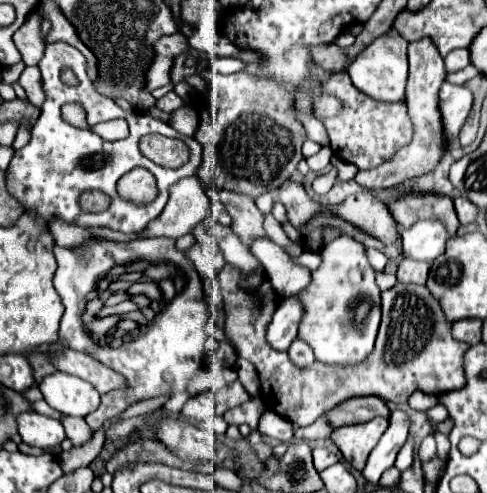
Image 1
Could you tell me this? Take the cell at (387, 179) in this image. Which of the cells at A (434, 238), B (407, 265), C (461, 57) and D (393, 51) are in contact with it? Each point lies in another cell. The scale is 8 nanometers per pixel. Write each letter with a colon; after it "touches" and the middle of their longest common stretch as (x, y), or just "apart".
A: apart
B: apart
C: touches (444, 65)
D: touches (408, 70)

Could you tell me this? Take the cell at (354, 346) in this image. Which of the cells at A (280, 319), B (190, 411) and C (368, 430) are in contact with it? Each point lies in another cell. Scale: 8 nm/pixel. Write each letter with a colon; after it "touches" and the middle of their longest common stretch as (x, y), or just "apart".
A: touches (302, 314)
B: apart
C: apart

